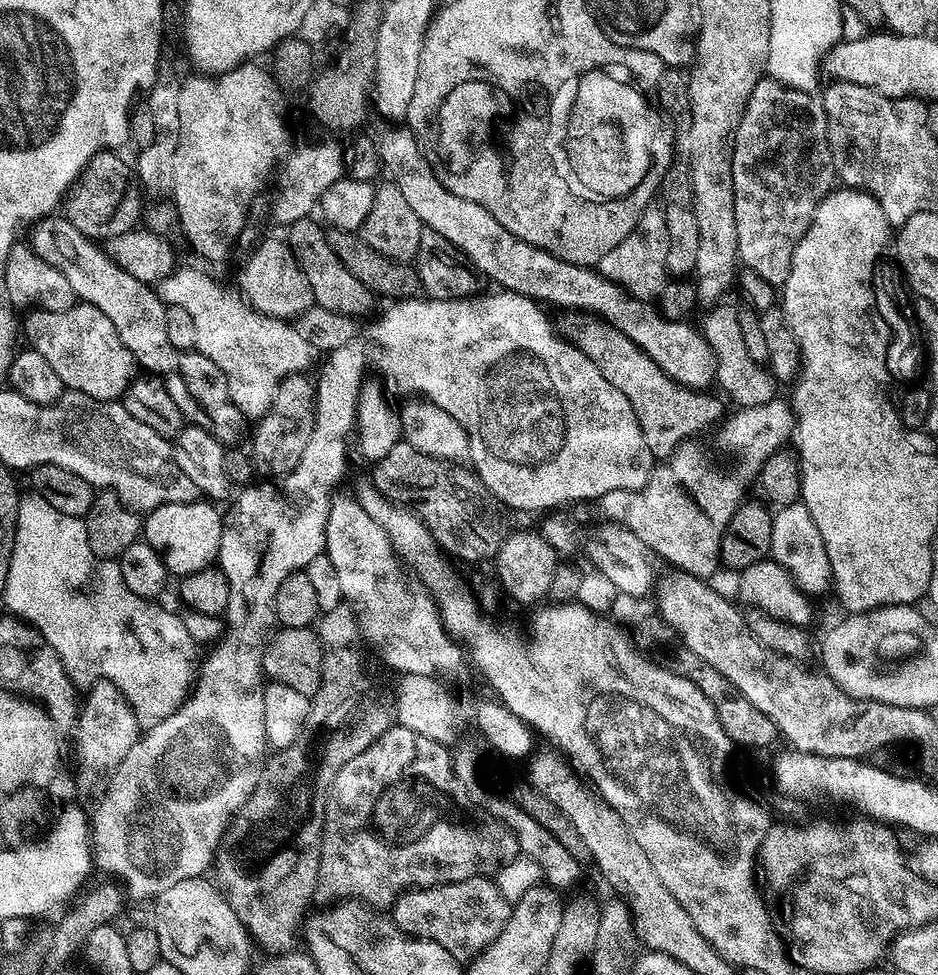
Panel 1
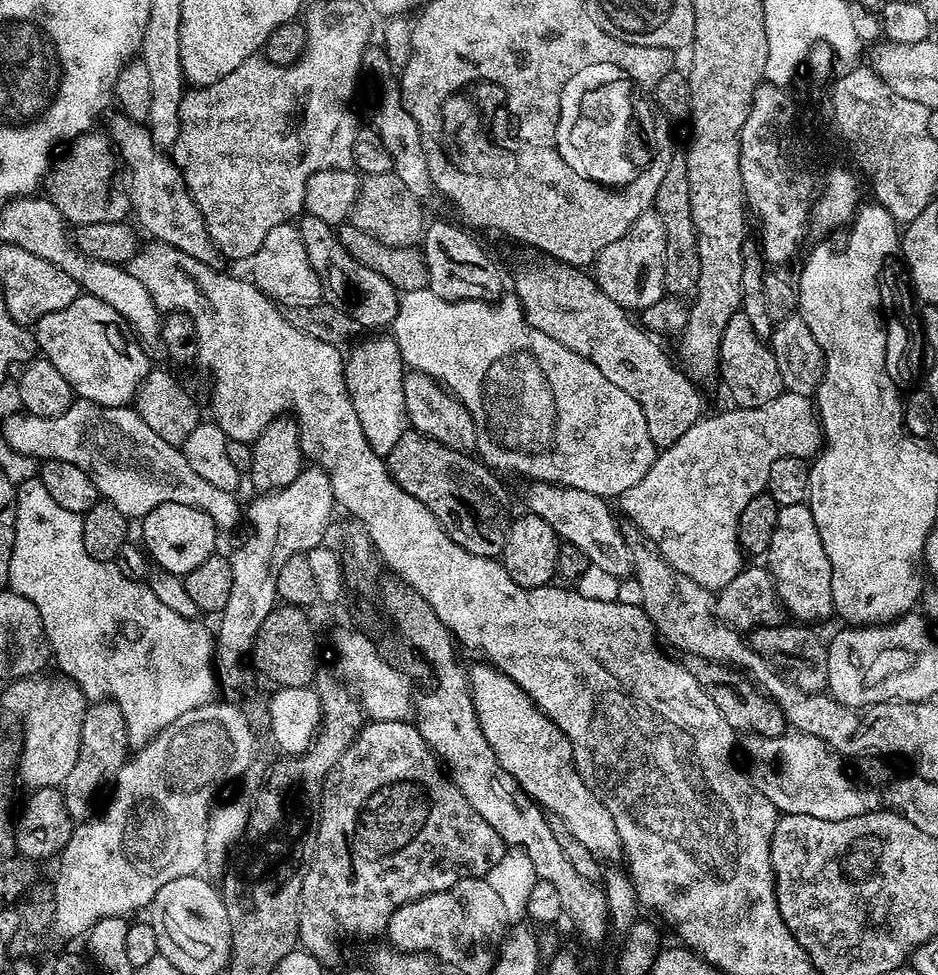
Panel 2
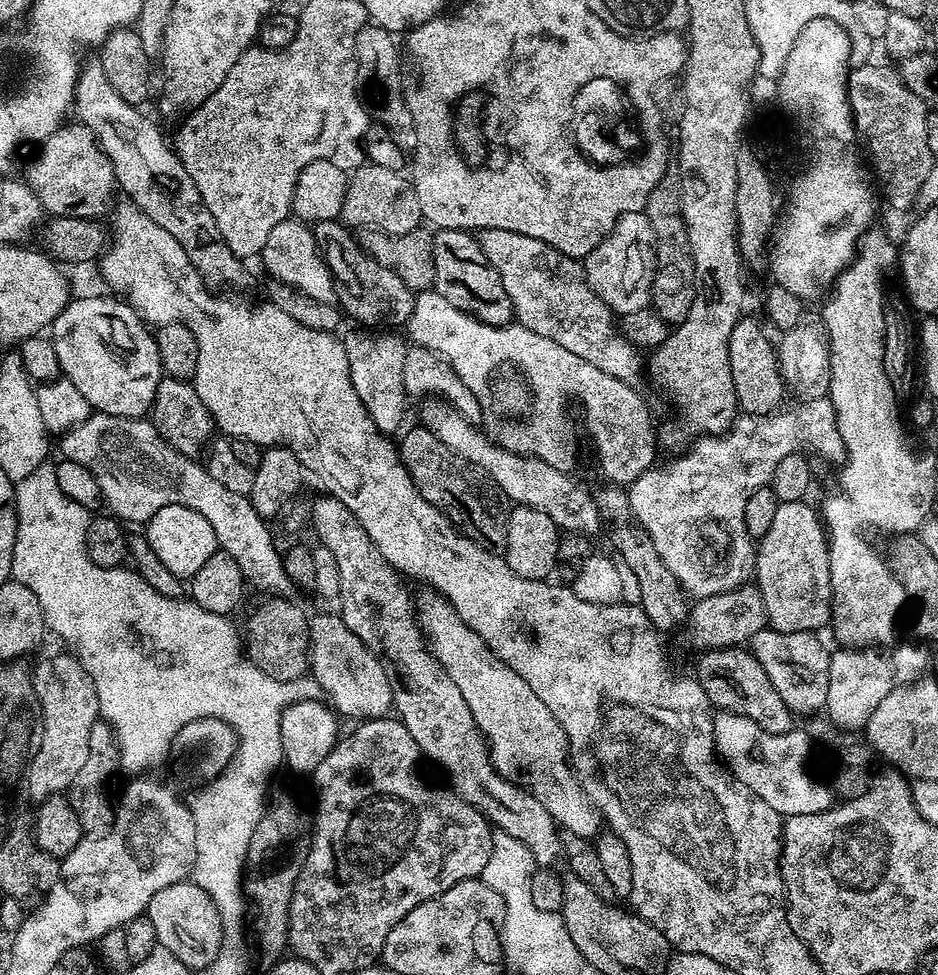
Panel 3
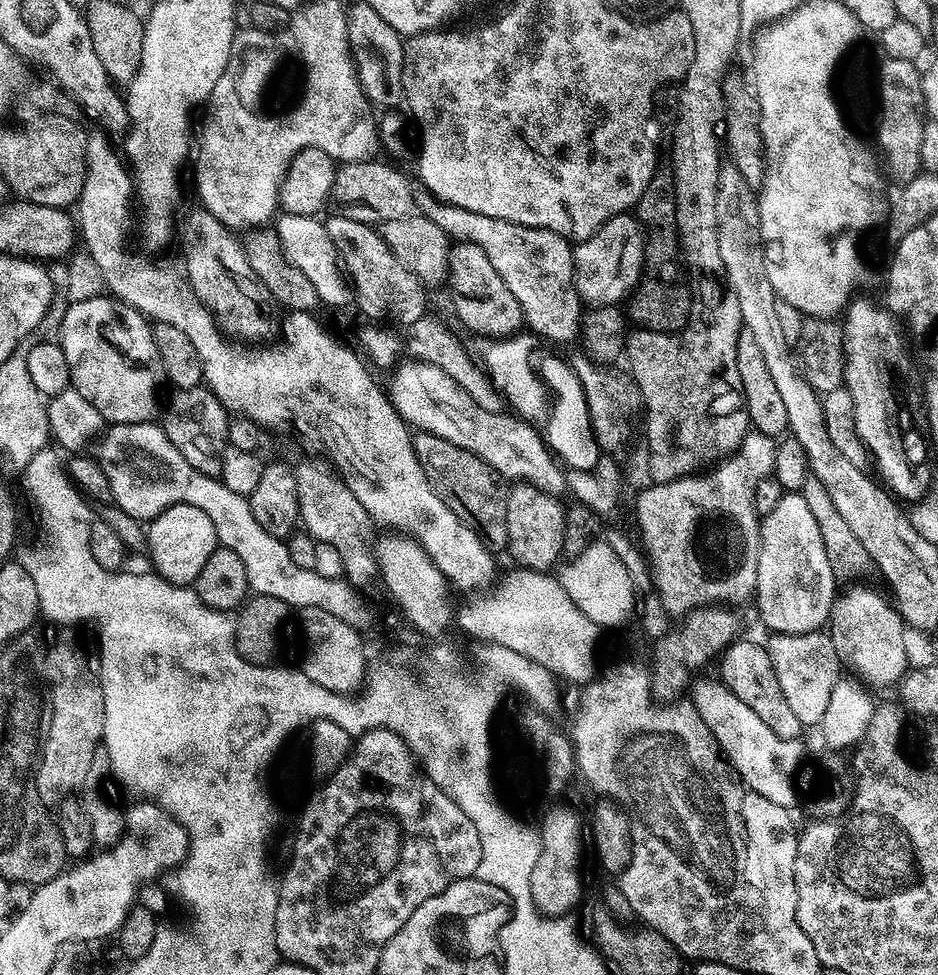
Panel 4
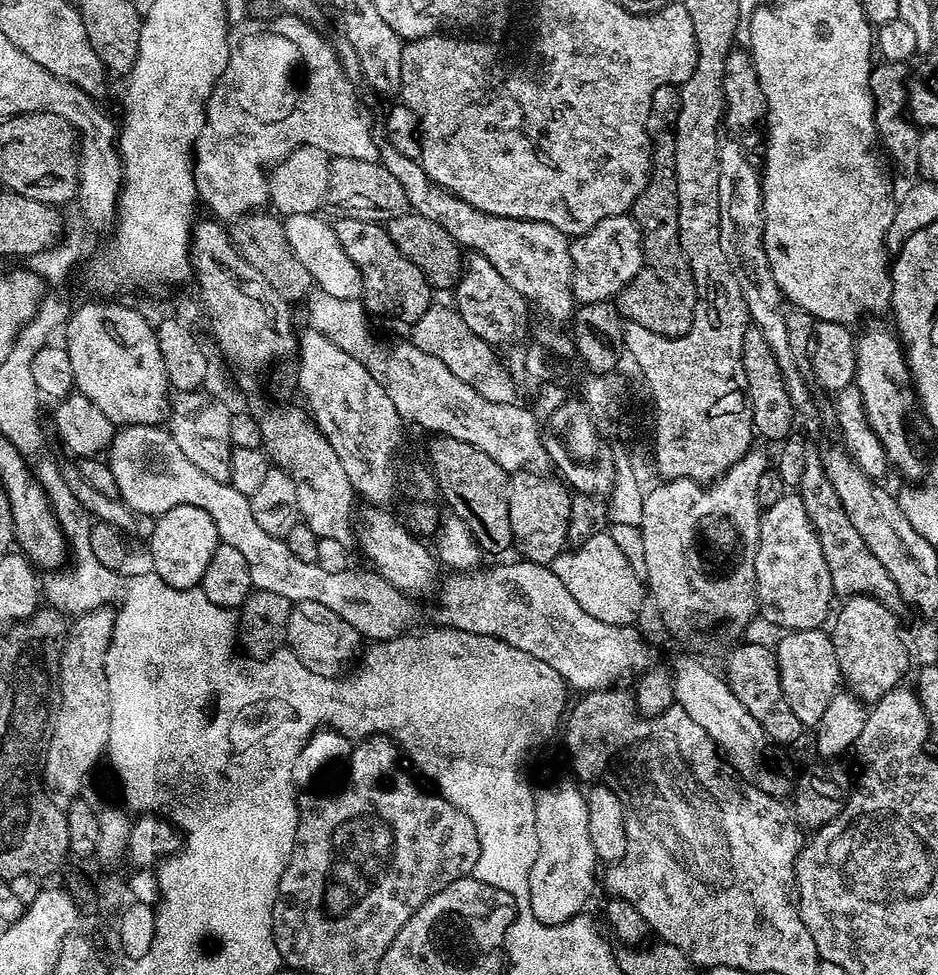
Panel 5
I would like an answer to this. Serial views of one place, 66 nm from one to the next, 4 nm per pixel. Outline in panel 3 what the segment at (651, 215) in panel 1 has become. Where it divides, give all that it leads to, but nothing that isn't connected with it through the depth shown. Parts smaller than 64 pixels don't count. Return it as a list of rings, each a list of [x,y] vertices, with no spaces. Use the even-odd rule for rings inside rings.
[[[644,211],[631,212],[622,214],[614,230],[610,230],[610,234],[606,234],[606,238],[602,238],[602,242],[598,242],[598,246],[594,246],[594,250],[590,250],[590,254],[583,257],[584,277],[590,290],[594,290],[594,294],[598,294],[598,298],[602,298],[602,302],[606,302],[606,306],[610,306],[610,310],[617,317],[634,314],[635,311],[651,305],[651,291],[632,291],[647,272],[648,276],[655,269],[657,243],[658,232],[651,228],[648,215]]]

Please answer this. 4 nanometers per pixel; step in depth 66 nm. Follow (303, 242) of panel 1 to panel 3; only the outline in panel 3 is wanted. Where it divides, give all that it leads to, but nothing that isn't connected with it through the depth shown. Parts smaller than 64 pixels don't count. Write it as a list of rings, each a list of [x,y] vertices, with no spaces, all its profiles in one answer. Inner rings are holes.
[[[339,219],[315,221],[311,229],[316,244],[320,247],[320,255],[324,257],[336,284],[336,304],[347,315],[349,312],[354,319],[361,320],[361,325],[372,330],[392,330],[396,328],[395,324],[407,325],[416,298],[406,282],[402,282],[402,278],[398,278],[398,274],[392,269],[379,264],[361,250],[355,235]],[[348,268],[352,271],[349,280]]]

